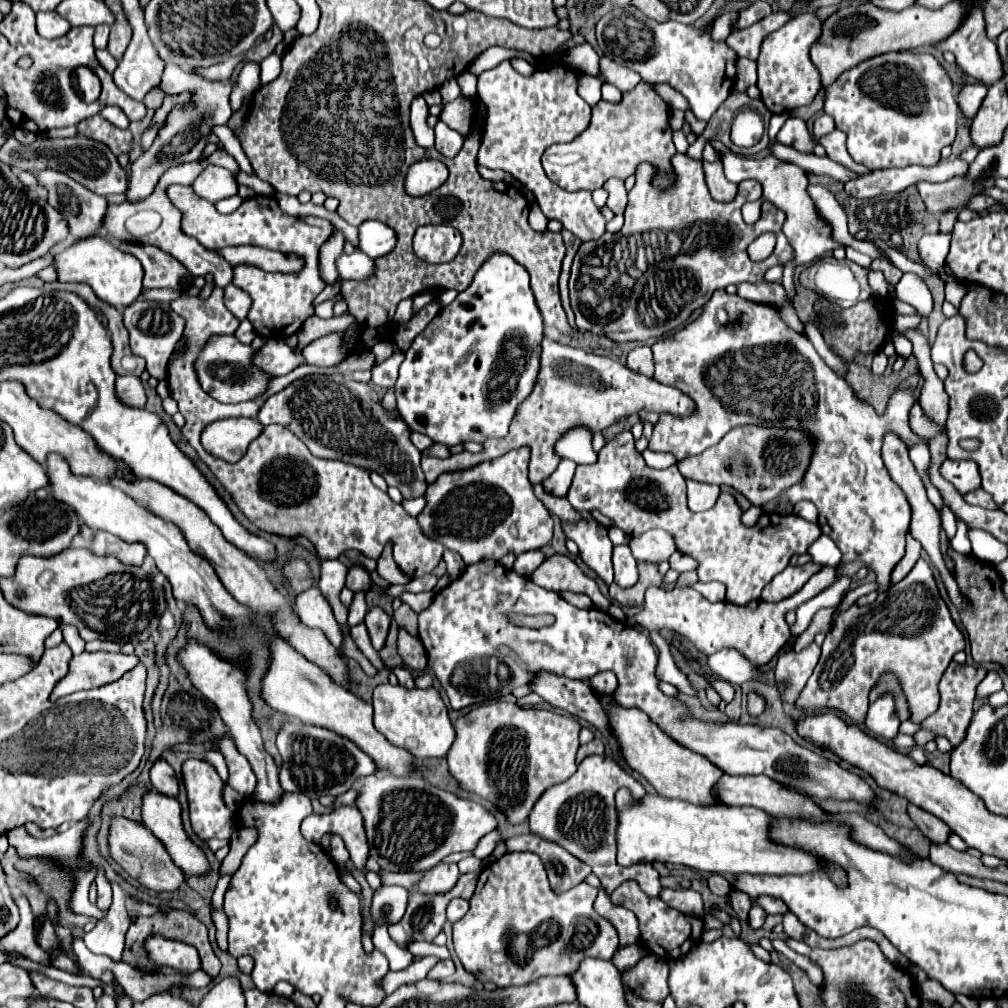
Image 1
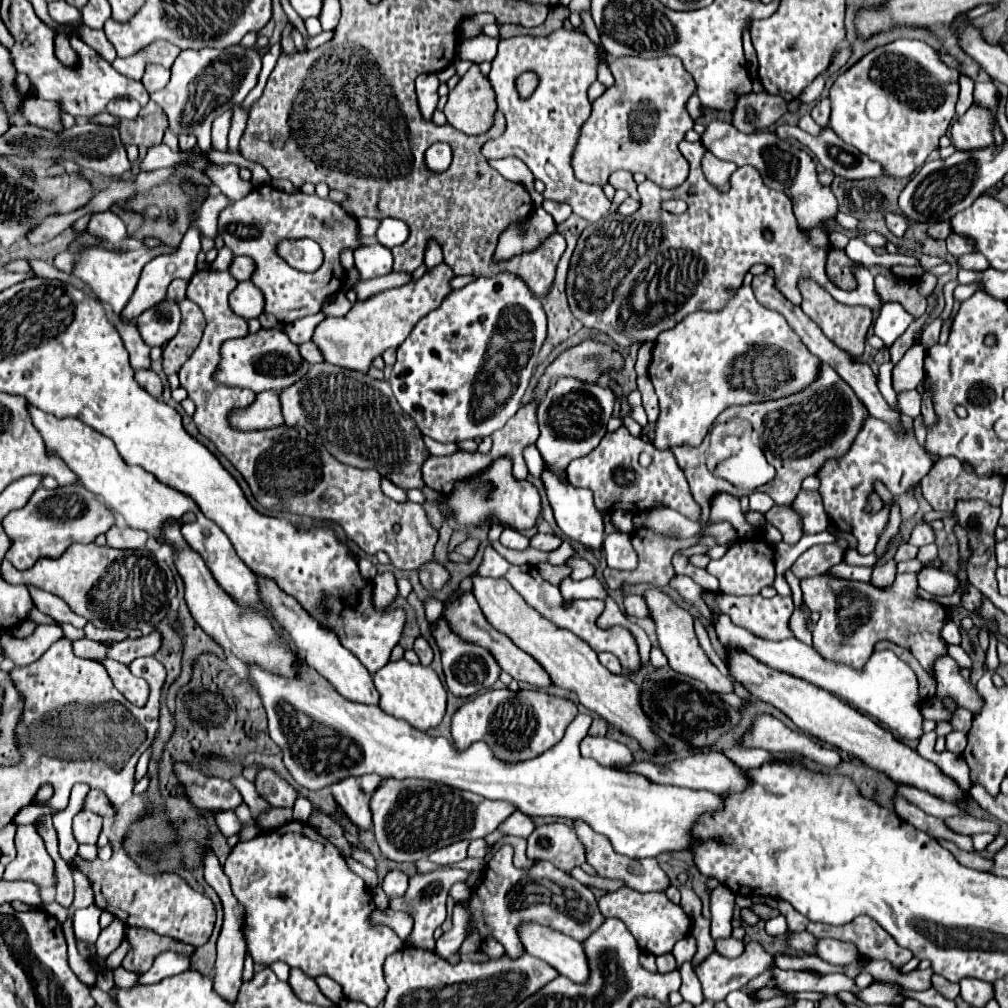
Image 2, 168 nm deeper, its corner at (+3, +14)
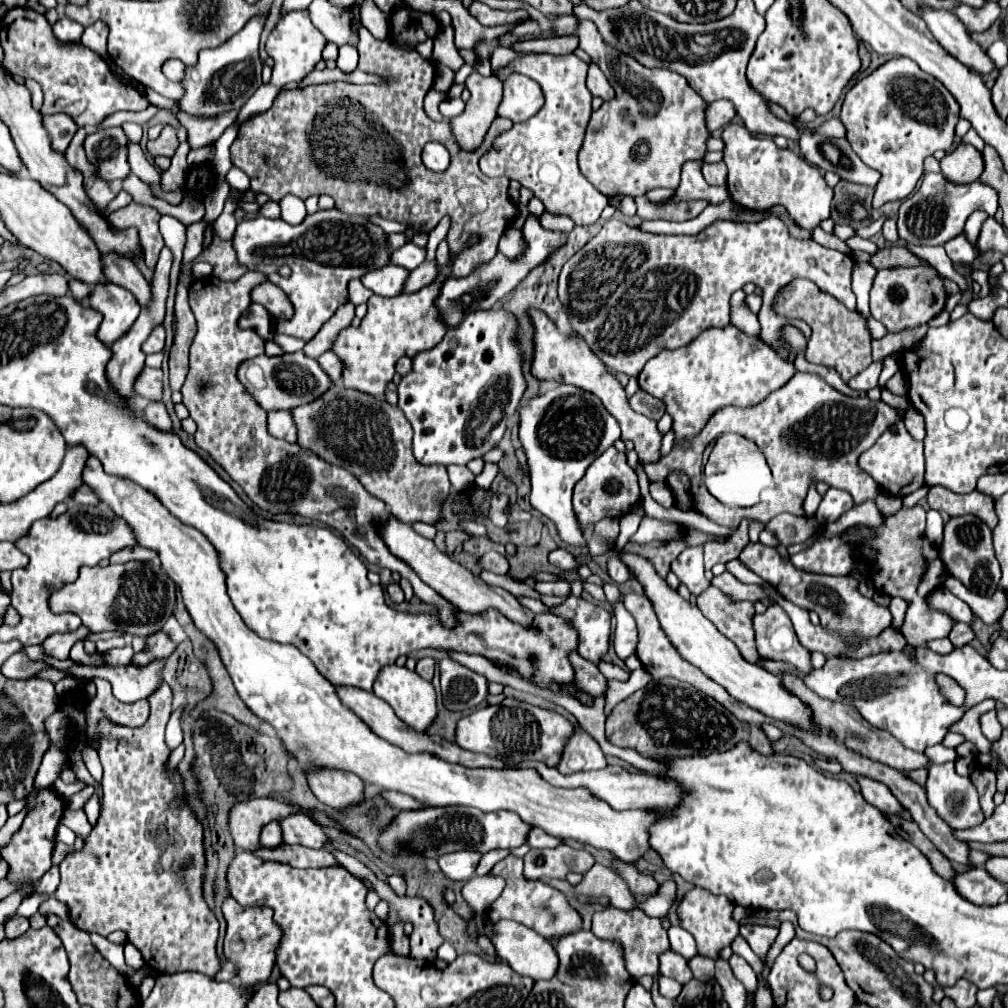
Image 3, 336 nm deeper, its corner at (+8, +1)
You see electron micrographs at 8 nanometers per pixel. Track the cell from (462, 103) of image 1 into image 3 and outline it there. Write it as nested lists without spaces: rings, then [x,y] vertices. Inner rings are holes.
[[[472,73],[466,79],[466,89],[470,91],[470,101],[460,117],[452,119],[452,131],[460,143],[460,147],[474,151],[490,123],[496,119],[496,109],[502,97],[502,81],[496,77],[482,77],[480,73]]]

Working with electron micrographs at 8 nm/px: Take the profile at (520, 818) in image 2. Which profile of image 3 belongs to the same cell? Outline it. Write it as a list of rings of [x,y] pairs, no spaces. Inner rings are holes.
[[[534,827],[534,829],[530,831],[530,837],[528,837],[528,845],[530,845],[530,847],[558,847],[558,845],[562,845],[562,843],[566,843],[566,841],[560,839],[560,837],[548,835],[548,833],[542,831],[540,827]]]

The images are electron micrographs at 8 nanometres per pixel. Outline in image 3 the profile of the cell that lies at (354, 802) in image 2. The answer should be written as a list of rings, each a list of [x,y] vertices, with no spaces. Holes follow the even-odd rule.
[[[316,767],[316,771],[308,771],[308,785],[312,793],[326,805],[334,809],[344,809],[346,805],[356,805],[364,801],[364,783],[358,775],[352,775],[348,771],[328,771],[328,767]]]

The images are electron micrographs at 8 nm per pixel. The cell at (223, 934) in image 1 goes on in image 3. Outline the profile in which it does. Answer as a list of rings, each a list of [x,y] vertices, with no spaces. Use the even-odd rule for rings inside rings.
[[[232,897],[224,901],[222,911],[228,923],[224,939],[226,959],[238,965],[238,977],[244,987],[260,985],[260,981],[266,981],[274,969],[276,947],[280,945],[280,939],[284,935],[280,931],[280,925],[272,919],[274,911],[270,907],[242,907]]]

